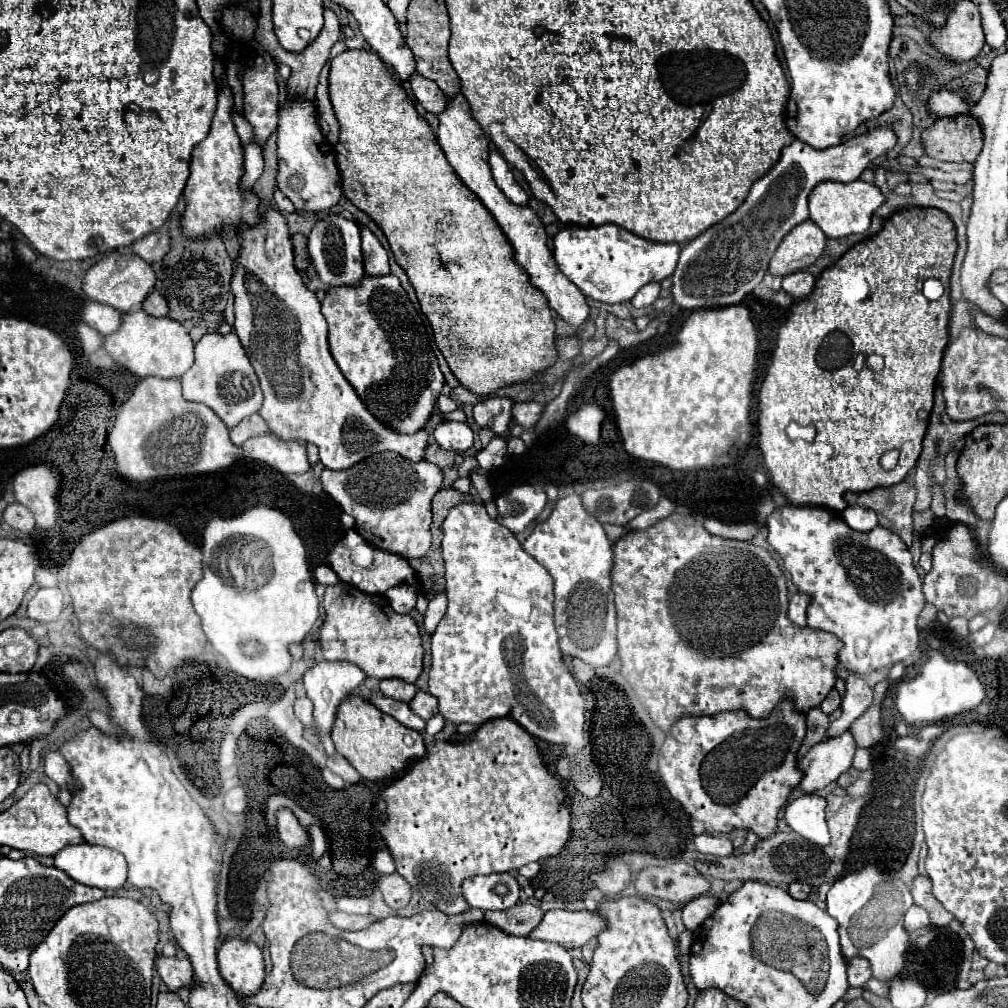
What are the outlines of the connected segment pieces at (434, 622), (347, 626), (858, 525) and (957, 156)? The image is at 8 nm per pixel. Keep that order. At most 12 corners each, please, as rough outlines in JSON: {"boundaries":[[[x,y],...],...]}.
{"boundaries":[[[436,594],[424,614],[424,628],[432,634],[446,614],[446,594]],[[328,586],[320,630],[328,662],[414,684],[416,622],[384,594]],[[848,506],[844,522],[868,532],[878,526],[876,512],[862,506]],[[970,114],[922,132],[930,158],[972,164],[982,128]]]}

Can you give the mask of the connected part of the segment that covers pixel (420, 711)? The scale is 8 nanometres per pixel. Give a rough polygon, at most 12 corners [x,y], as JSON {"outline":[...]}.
{"outline":[[416,692],[412,712],[424,720],[438,714],[436,698],[430,692]]}

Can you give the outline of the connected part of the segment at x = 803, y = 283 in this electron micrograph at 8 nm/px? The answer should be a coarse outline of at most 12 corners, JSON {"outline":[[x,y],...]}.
{"outline":[[806,270],[784,276],[782,290],[794,300],[814,290],[814,276]]}

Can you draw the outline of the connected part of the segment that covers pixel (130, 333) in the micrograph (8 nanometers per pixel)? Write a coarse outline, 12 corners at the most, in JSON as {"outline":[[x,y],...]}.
{"outline":[[122,314],[104,348],[140,378],[180,378],[194,342],[168,316]]}

